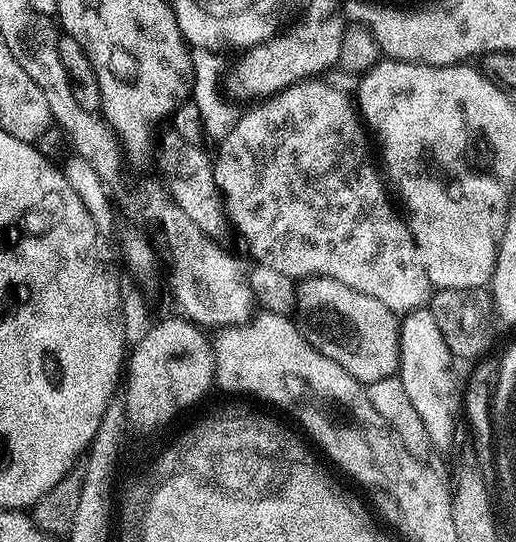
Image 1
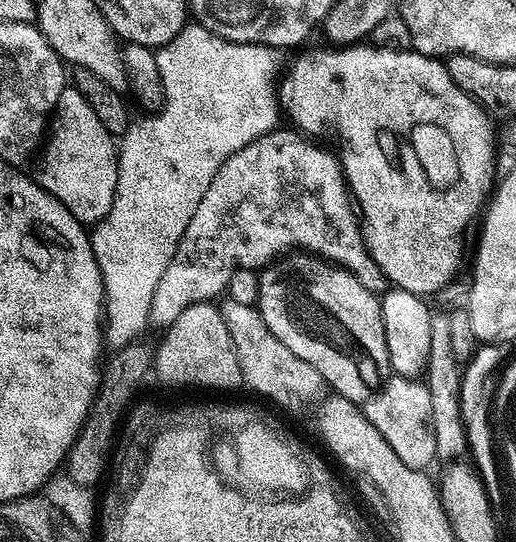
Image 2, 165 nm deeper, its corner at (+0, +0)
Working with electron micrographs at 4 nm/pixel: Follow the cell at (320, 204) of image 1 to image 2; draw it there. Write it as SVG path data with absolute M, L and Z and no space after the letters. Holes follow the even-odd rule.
M284 127L259 136L222 162L218 174L214 174L214 182L206 186L206 194L202 194L202 202L198 202L198 210L194 210L194 218L190 218L174 250L174 258L166 266L162 278L158 278L158 286L154 286L147 318L149 325L153 324L157 330L170 327L174 318L190 305L215 301L215 296L227 289L230 274L239 268L260 270L293 250L318 256L346 269L366 286L366 290L377 294L385 291L384 275L364 243L362 220L354 207L337 153L319 148L315 139L299 130Z

